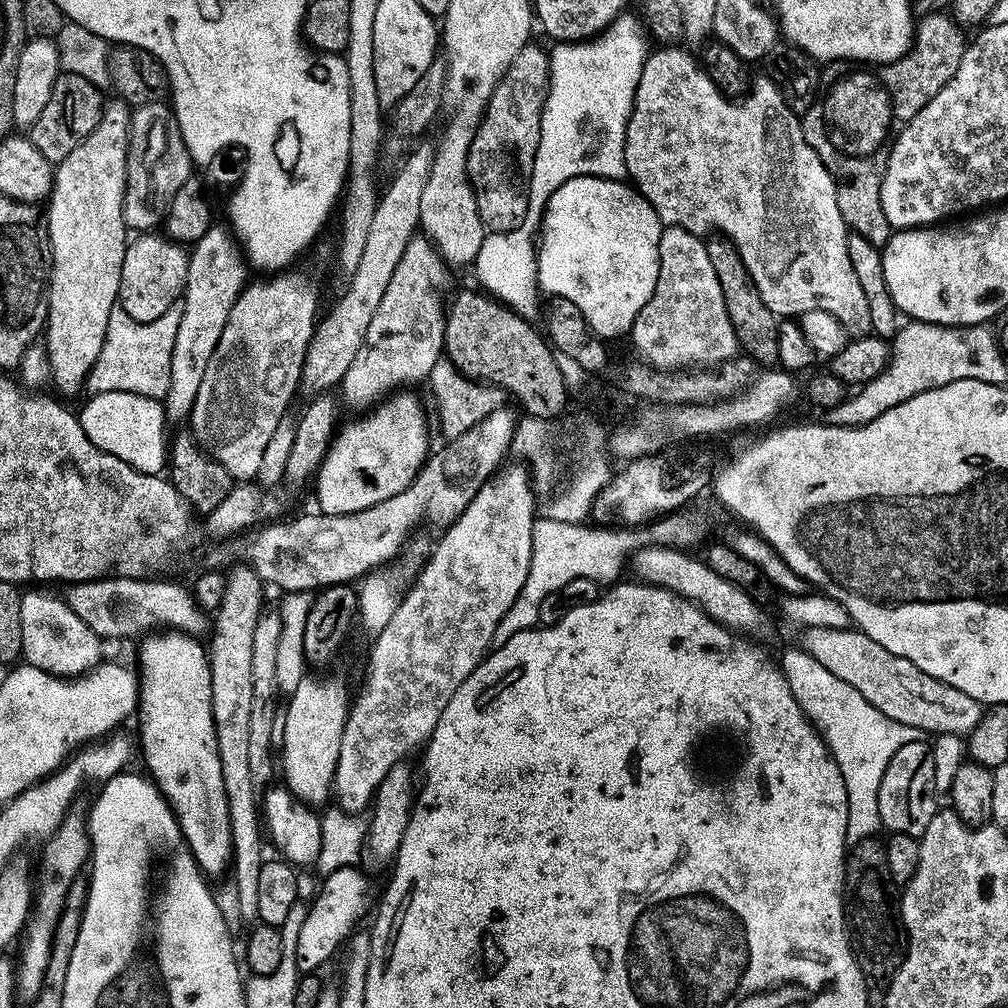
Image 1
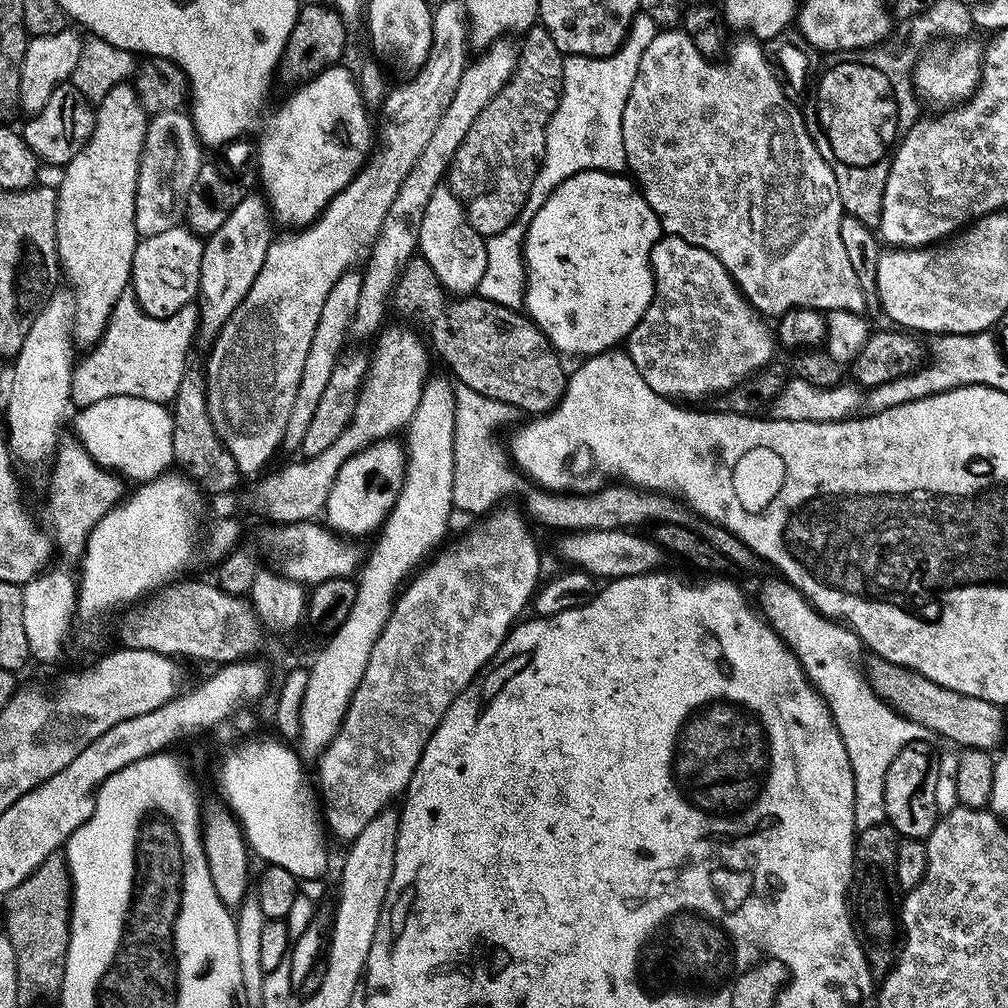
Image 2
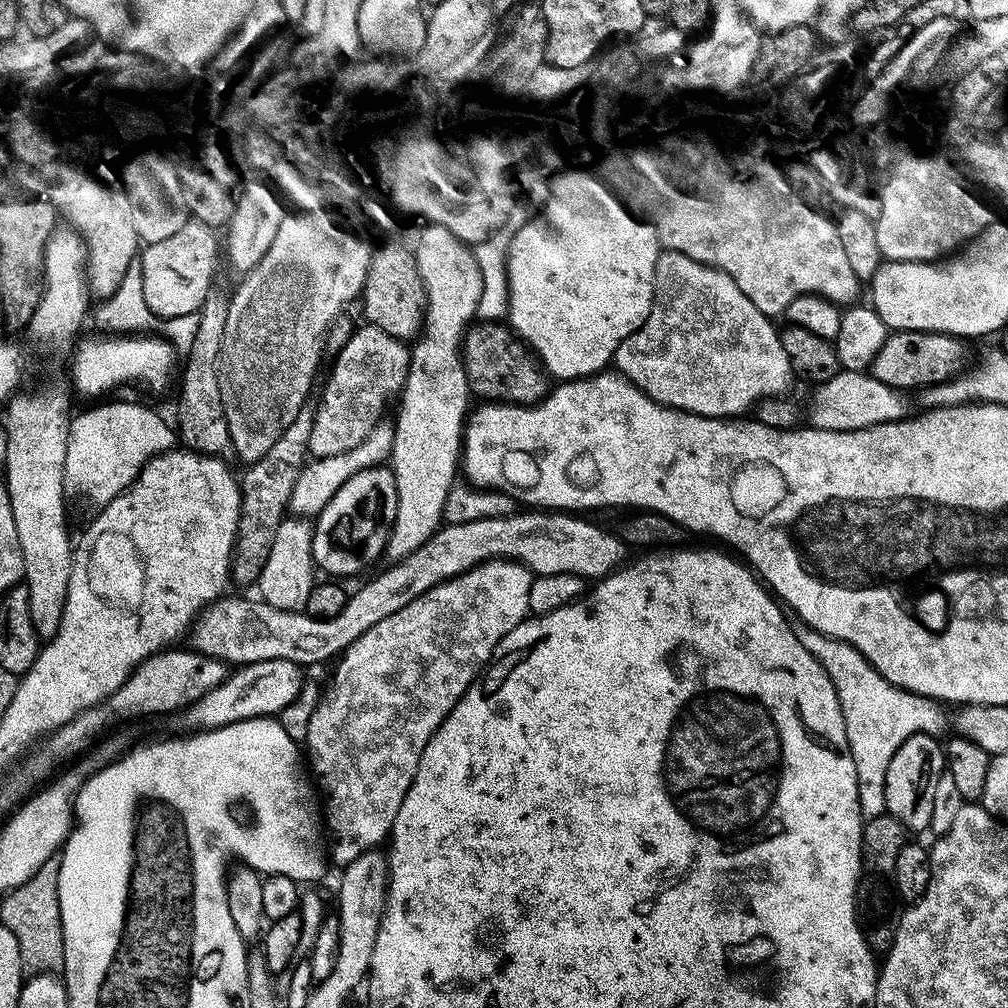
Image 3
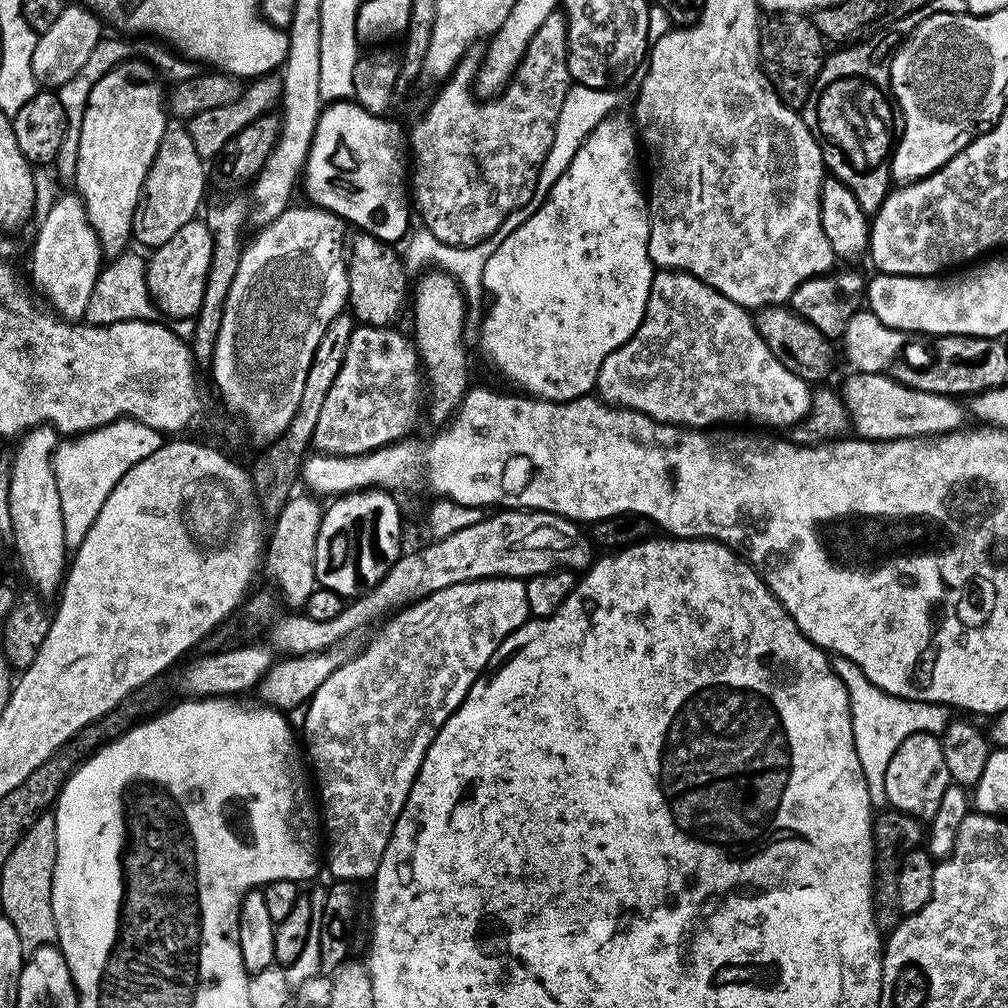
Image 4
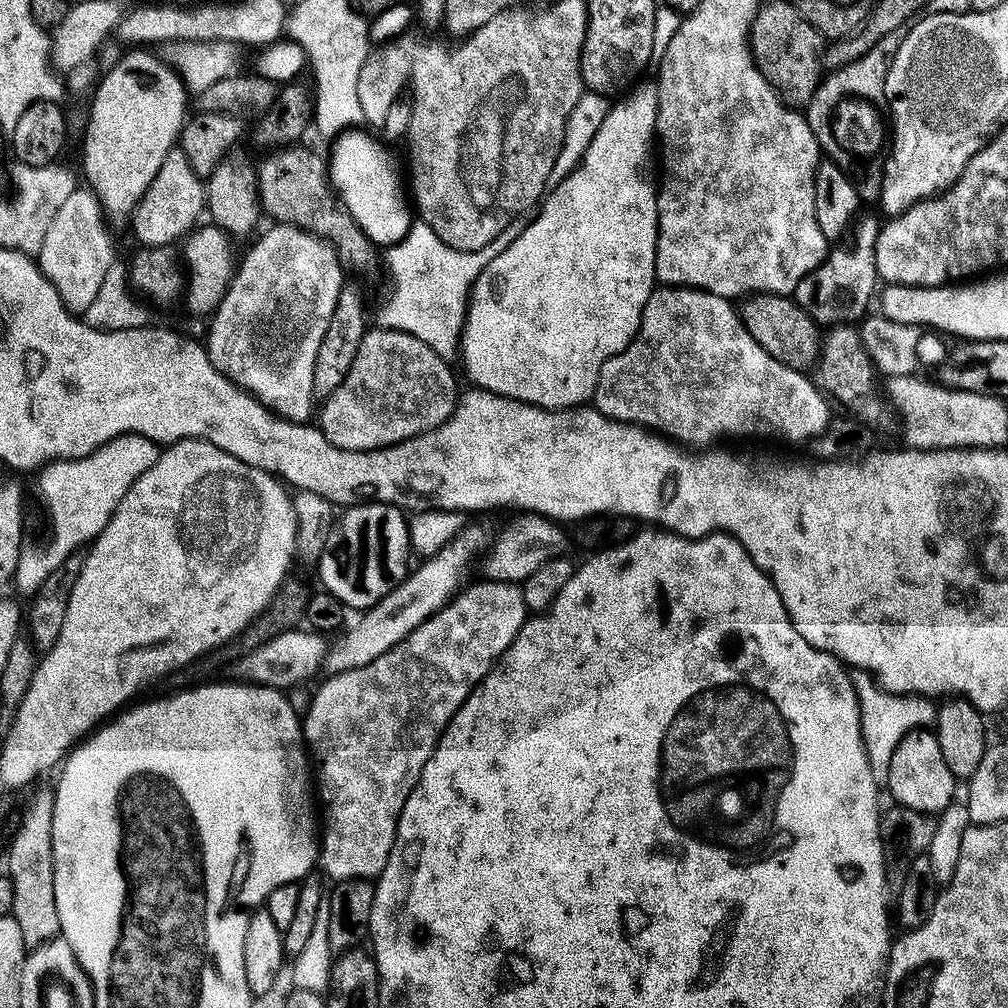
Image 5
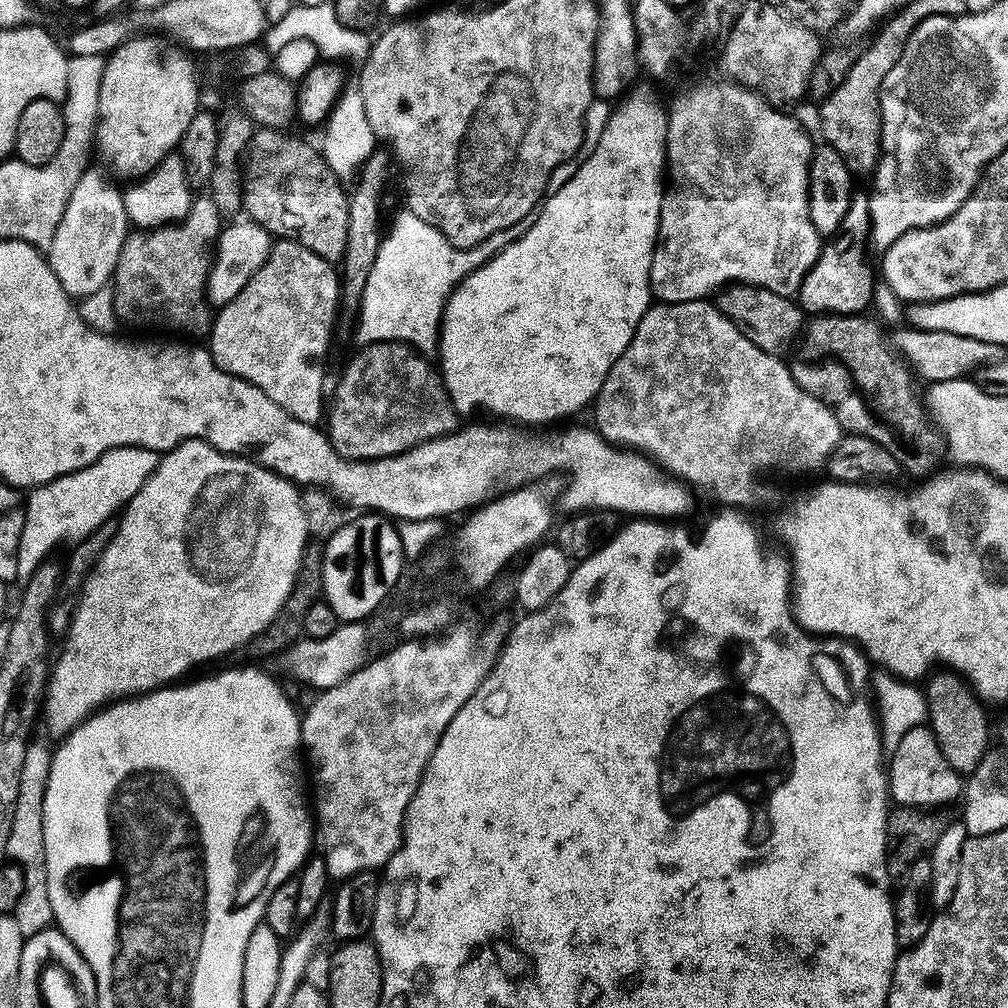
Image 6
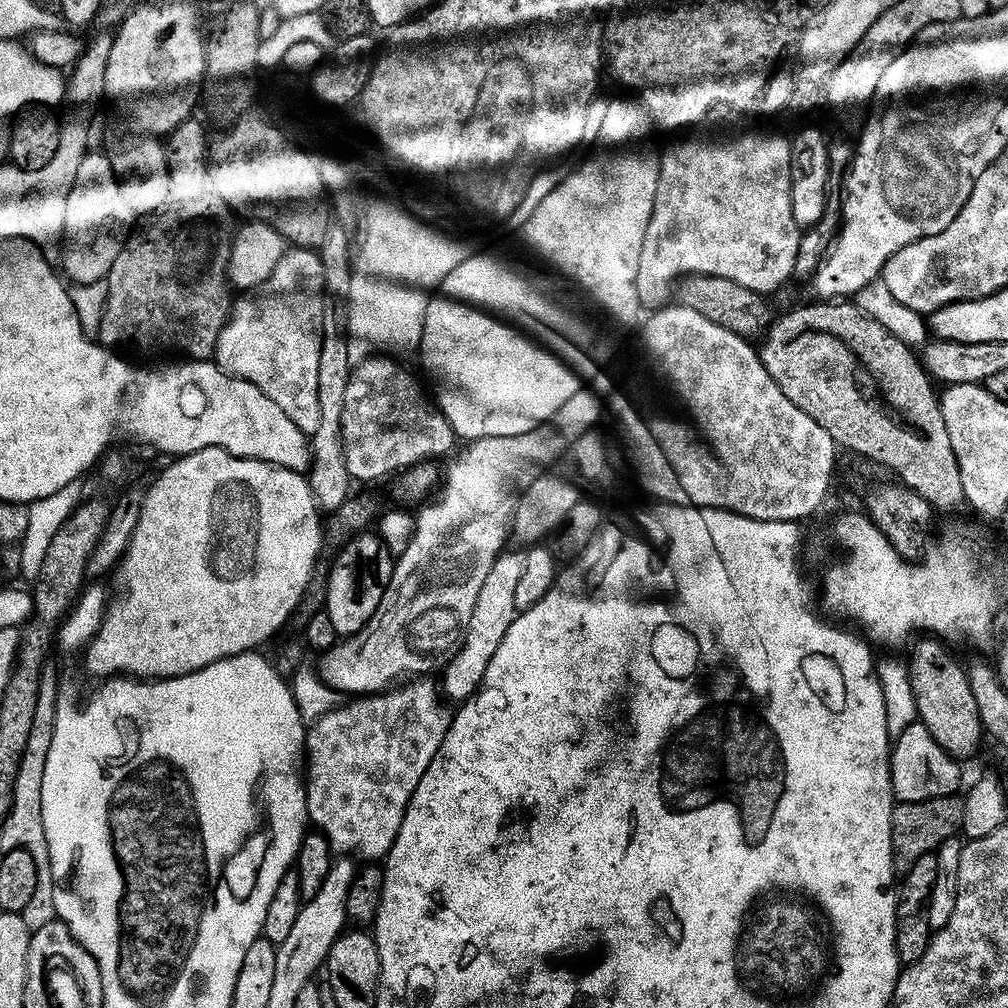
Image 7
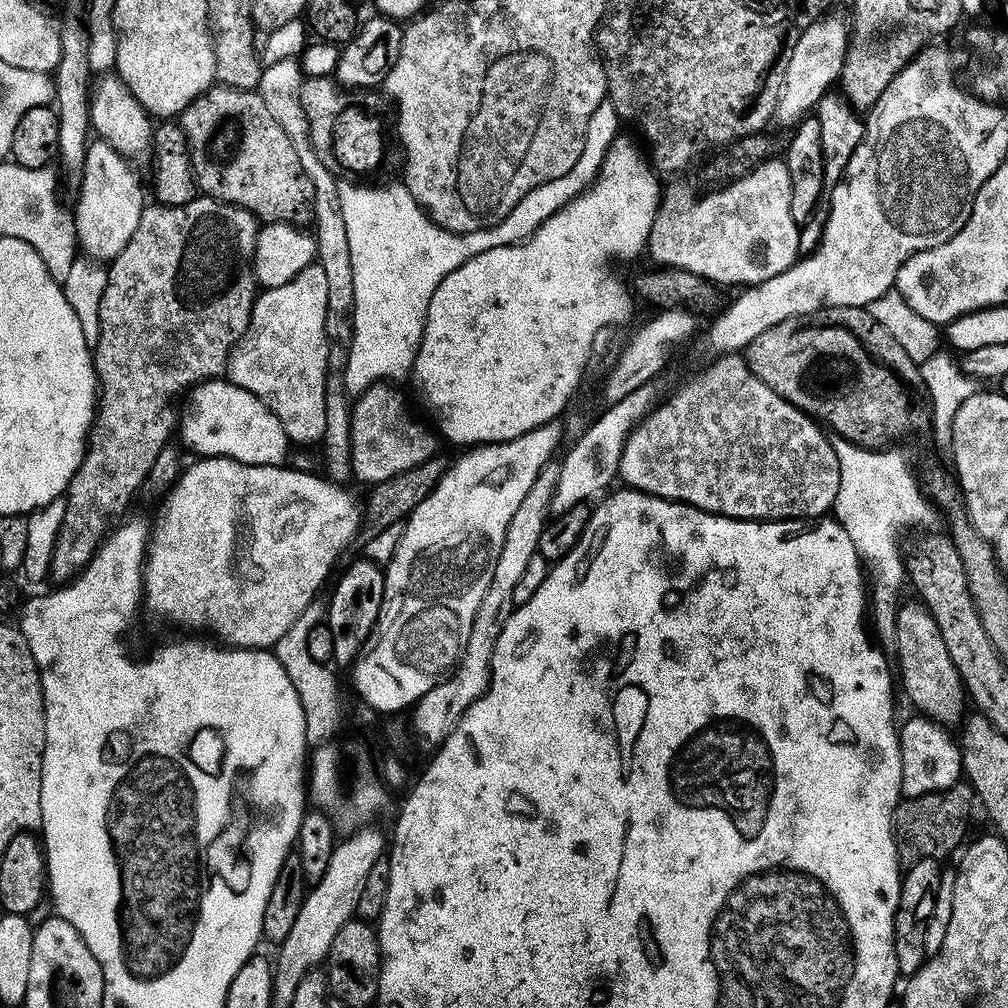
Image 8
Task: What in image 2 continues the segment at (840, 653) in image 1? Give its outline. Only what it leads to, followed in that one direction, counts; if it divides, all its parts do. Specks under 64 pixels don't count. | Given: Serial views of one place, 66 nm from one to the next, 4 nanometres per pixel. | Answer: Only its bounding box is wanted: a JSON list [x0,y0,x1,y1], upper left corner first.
[866,658,1004,750]

